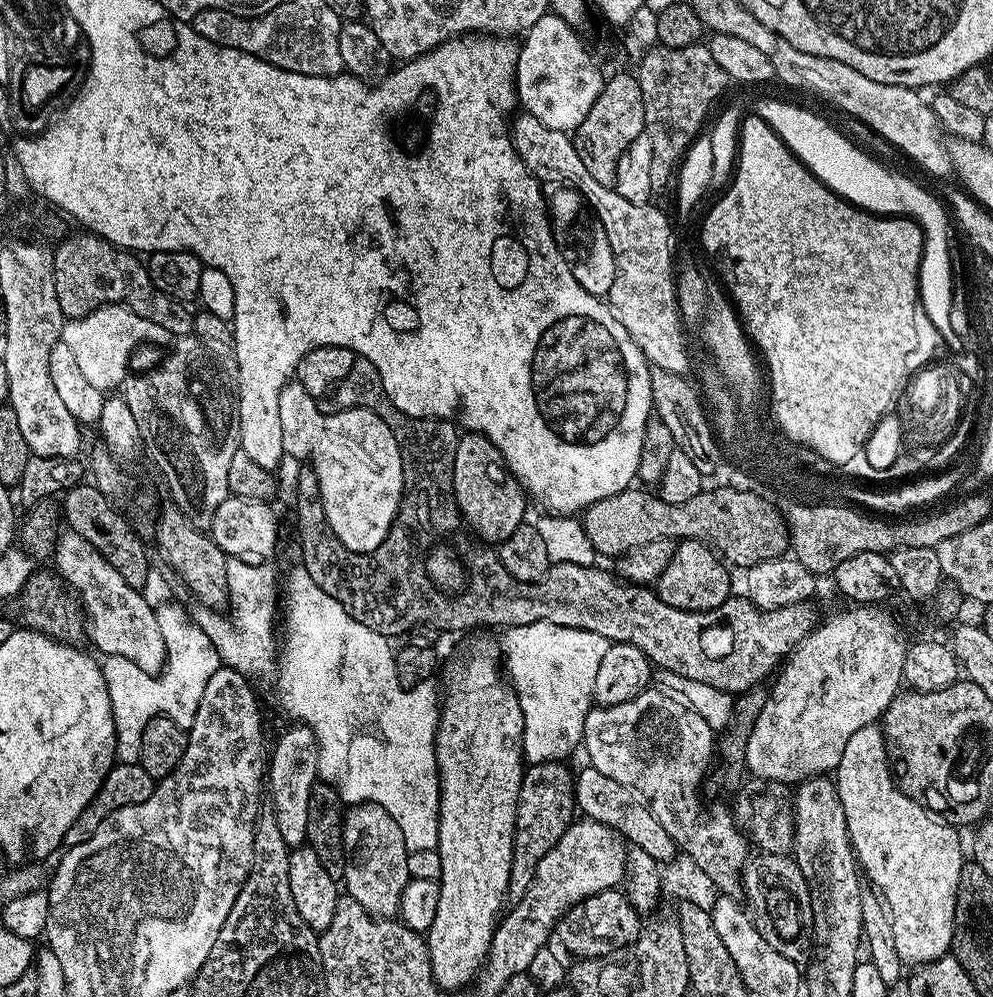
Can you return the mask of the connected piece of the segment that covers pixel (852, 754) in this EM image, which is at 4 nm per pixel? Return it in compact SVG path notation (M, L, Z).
M876 724L862 726L862 730L858 730L858 734L846 742L846 750L842 750L842 758L834 769L834 781L855 853L868 864L888 864L886 899L892 910L894 950L901 965L929 966L943 959L949 955L952 946L958 878L966 862L966 856L960 853L960 836L956 833L959 831L918 806L918 802L896 787L888 763L888 751L884 747L884 734Z

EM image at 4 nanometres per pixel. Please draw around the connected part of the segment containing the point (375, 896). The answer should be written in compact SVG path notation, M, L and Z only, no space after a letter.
M363 802L351 805L343 813L342 827L344 829L344 865L343 883L348 883L347 895L357 900L371 916L377 918L392 918L400 909L400 895L407 885L410 877L408 875L408 847L404 844L402 830L398 830L398 822L382 810L382 806Z

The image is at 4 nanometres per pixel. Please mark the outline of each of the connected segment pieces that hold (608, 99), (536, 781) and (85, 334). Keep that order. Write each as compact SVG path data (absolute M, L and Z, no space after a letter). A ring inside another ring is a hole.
M612 84L612 88L604 88L600 97L590 110L590 114L579 124L571 137L574 149L586 170L599 181L608 182L616 175L616 167L624 157L620 144L616 144L616 136L624 136L624 132L636 132L636 128L644 128L644 96L636 96L632 88L624 88L624 84ZM612 96L620 96L620 100L612 100ZM632 112L636 112L636 120L632 120Z
M545 762L525 767L522 786L518 790L516 825L512 839L512 861L506 893L509 901L515 902L526 894L530 882L542 858L556 845L558 838L573 823L574 815L574 776L568 773L569 765L564 762Z
M105 306L97 308L89 316L80 320L68 320L62 333L63 347L78 362L78 370L82 370L90 386L98 386L105 394L111 393L111 388L119 389L129 375L128 363L132 360L132 351L139 344L169 343L170 337L162 326L134 314L123 306Z

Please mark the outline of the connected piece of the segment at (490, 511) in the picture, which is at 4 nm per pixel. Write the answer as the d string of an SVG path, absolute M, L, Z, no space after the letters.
M468 432L461 435L457 442L457 453L454 459L454 474L452 475L452 496L456 500L456 510L461 521L464 520L472 527L472 532L480 540L485 540L485 545L499 546L503 540L510 538L520 524L525 523L524 500L526 493L520 487L516 477L508 471L502 454L487 438L478 432Z

